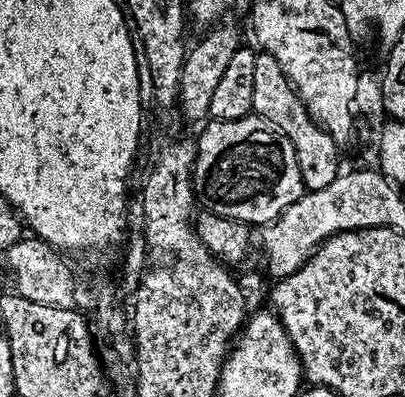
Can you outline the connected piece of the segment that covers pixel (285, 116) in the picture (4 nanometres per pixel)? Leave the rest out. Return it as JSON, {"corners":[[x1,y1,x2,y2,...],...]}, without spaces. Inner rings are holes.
{"corners":[[267,53,257,54,254,61,254,101,252,109,260,118,272,124,294,145,294,157,298,157,298,173,302,173,305,191,326,189,342,173,340,167,341,148,321,127,313,121,306,105,292,88,292,82,282,73,282,65]]}

